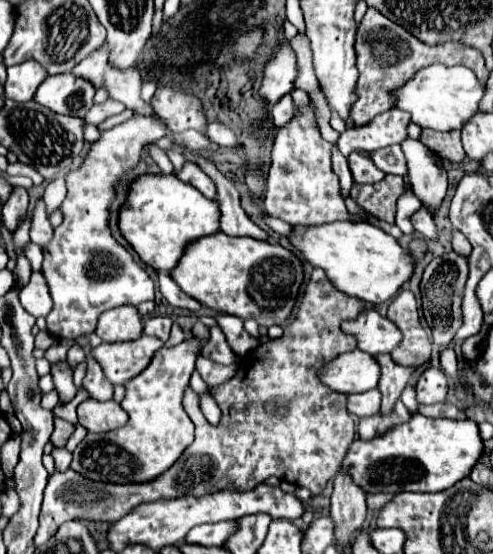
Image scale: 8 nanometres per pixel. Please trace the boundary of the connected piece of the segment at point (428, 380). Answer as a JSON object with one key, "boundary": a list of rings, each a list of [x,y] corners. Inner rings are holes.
{"boundary":[[[427,368],[417,382],[417,400],[419,404],[437,404],[447,398],[447,376],[439,368]]]}

